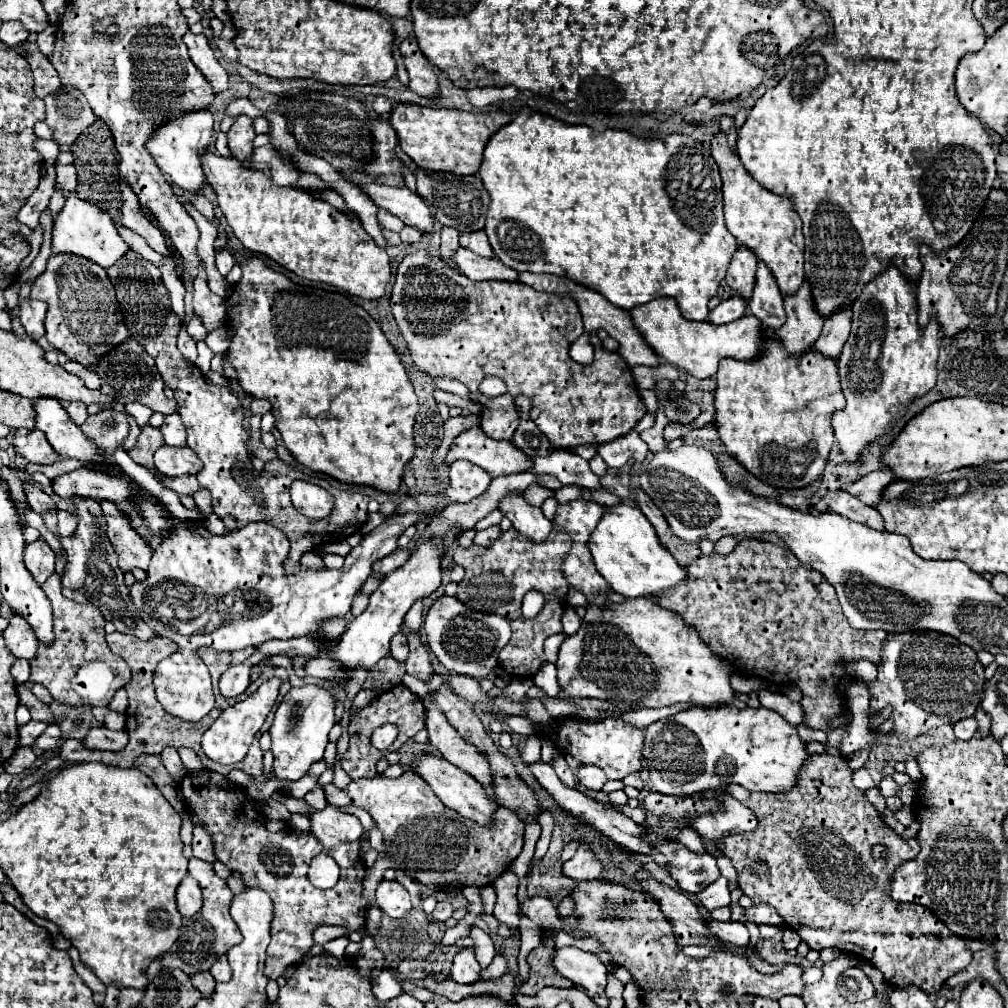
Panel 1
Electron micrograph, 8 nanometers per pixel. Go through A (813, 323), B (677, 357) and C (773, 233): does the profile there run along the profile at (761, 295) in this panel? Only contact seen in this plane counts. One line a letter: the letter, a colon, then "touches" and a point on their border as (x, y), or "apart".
A: touches (784, 312)
B: touches (758, 320)
C: touches (772, 276)

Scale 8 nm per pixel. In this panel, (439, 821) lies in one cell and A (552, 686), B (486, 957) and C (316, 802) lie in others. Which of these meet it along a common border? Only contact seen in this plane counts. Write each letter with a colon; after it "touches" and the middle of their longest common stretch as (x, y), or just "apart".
A: apart
B: apart
C: touches (324, 795)

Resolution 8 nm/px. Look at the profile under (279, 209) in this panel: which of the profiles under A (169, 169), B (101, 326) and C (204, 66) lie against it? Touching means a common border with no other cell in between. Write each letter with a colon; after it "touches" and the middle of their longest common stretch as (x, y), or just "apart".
A: touches (201, 164)
B: apart
C: apart

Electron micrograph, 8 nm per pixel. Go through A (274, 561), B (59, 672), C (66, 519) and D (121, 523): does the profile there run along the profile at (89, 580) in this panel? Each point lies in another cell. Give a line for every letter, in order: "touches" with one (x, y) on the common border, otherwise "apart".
A: touches (140, 615)
B: touches (98, 609)
C: touches (75, 528)
D: touches (109, 539)

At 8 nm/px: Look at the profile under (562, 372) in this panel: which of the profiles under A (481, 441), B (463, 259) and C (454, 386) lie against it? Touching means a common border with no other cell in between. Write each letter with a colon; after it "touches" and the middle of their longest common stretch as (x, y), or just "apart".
A: touches (491, 436)
B: touches (486, 280)
C: touches (456, 380)

